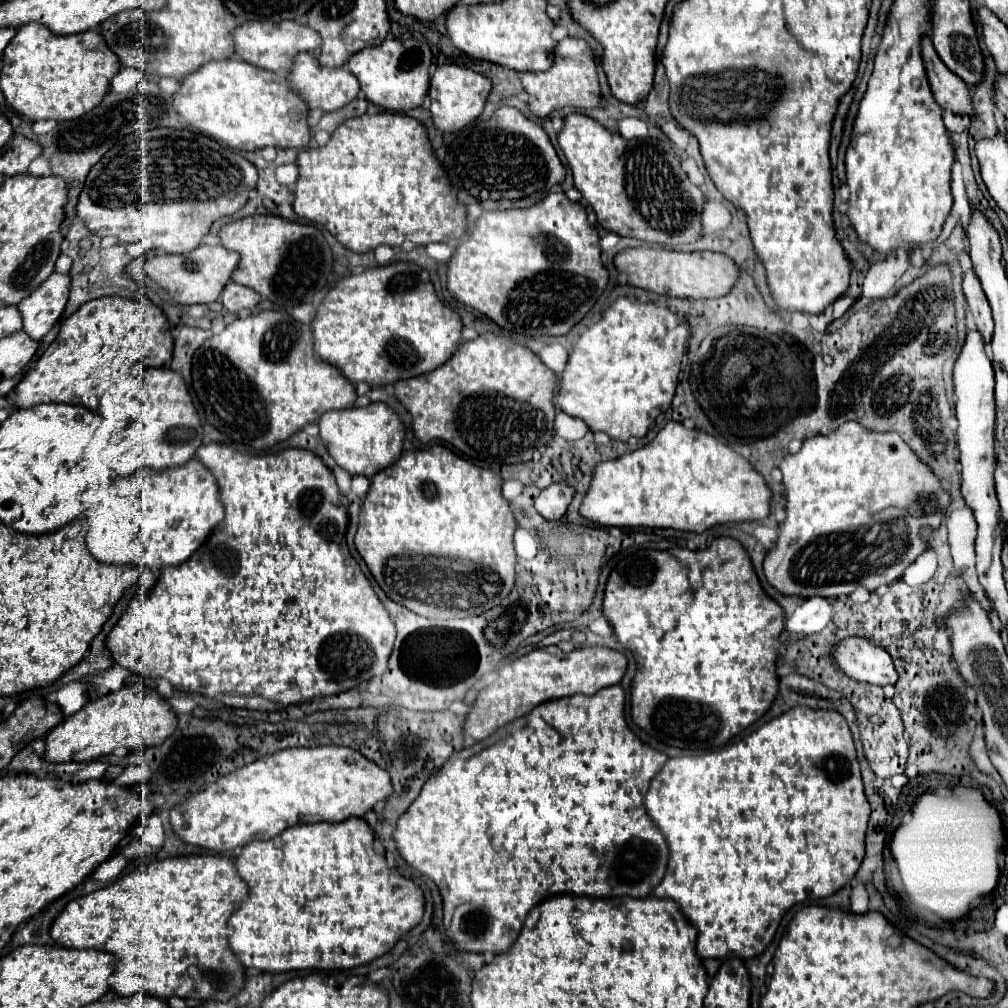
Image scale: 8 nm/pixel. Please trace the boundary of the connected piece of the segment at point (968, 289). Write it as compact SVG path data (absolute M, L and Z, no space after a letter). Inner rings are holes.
M974 271L964 273L964 295L966 295L966 301L968 301L976 329L980 331L984 343L990 343L994 321L992 321L988 299L984 297L984 291L980 289L980 281L978 281Z

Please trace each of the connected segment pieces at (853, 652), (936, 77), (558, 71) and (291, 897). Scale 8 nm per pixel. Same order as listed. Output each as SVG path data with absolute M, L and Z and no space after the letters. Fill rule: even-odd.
M848 637L834 649L838 667L854 681L874 683L874 685L894 685L898 673L894 669L892 657L868 639Z
M930 37L922 39L922 57L924 57L928 81L938 105L956 115L972 117L974 107L972 107L968 85L940 61Z
M566 37L556 45L556 59L552 69L544 73L522 73L522 85L530 95L528 107L534 115L546 117L562 107L576 107L580 111L600 107L600 83L596 73L596 59L592 47L580 37Z
M350 817L342 823L294 825L274 839L248 843L236 867L250 887L250 897L230 919L232 937L228 941L244 967L256 967L264 973L296 969L332 971L366 965L388 953L424 915L422 889L386 865L384 855L374 849L372 827L360 817Z

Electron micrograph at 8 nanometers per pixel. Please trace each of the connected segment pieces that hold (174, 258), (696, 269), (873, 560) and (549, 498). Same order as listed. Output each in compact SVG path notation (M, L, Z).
M200 245L196 247L192 253L184 253L184 255L158 255L158 257L150 257L146 259L144 265L144 257L136 257L130 261L128 265L128 275L142 281L142 283L150 283L150 279L154 279L162 289L168 291L168 295L182 303L182 305L194 305L194 303L212 303L218 299L218 295L222 293L222 289L226 287L226 283L230 281L232 271L236 269L240 261L240 255L234 251L228 251L222 245Z
M638 247L626 249L616 255L614 265L620 273L628 275L628 283L658 295L670 297L692 297L692 299L716 299L730 293L740 277L736 263L724 253L714 251L668 251L660 247Z
M848 421L844 425L840 425L836 431L832 431L830 435L814 435L810 439L804 441L802 449L794 455L786 455L780 463L780 471L784 475L784 489L786 489L786 519L780 523L778 527L778 541L776 547L768 551L766 559L764 559L764 573L768 583L778 589L784 595L800 595L800 597L844 597L850 595L858 585L874 591L880 585L888 585L890 581L896 581L902 577L902 573L906 571L908 565L912 565L916 561L918 555L922 555L928 549L926 539L920 535L920 531L924 527L928 527L930 531L936 531L946 515L946 509L952 503L950 493L946 493L940 485L940 479L930 471L930 467L908 447L904 445L902 437L894 431L886 431L886 433L876 433L870 431L866 427L862 427L856 421Z
M552 483L536 499L536 511L548 521L560 521L572 503L576 489L568 483Z

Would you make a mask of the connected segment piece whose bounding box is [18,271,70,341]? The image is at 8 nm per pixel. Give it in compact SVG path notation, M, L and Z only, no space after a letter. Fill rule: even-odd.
M52 273L30 297L18 303L24 319L24 331L40 341L64 313L70 295L70 275Z

